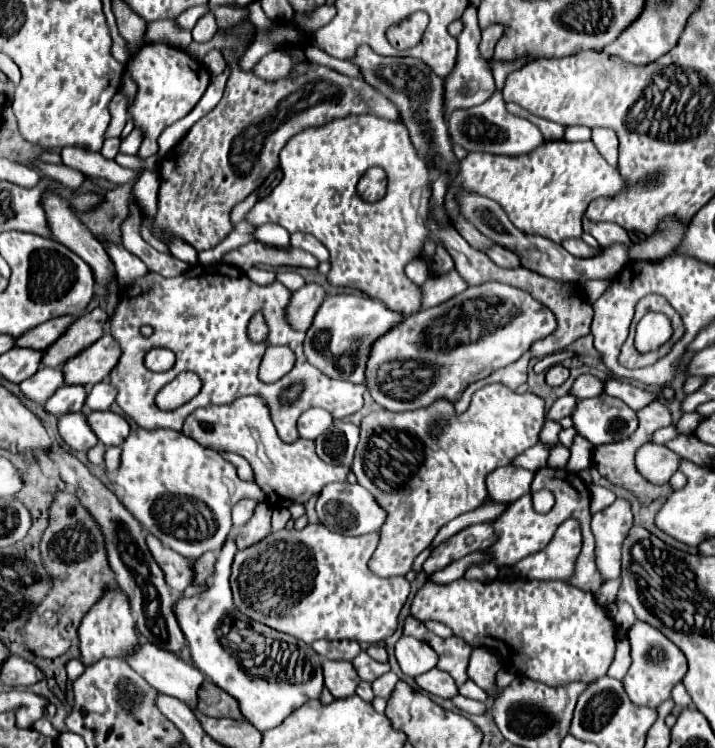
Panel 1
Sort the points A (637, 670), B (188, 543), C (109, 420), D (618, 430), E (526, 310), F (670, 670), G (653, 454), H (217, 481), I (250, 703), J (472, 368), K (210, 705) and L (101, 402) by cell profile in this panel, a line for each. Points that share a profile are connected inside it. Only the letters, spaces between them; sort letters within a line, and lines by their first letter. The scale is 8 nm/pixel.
A F
B H
C
D
E J
G
I
K
L

